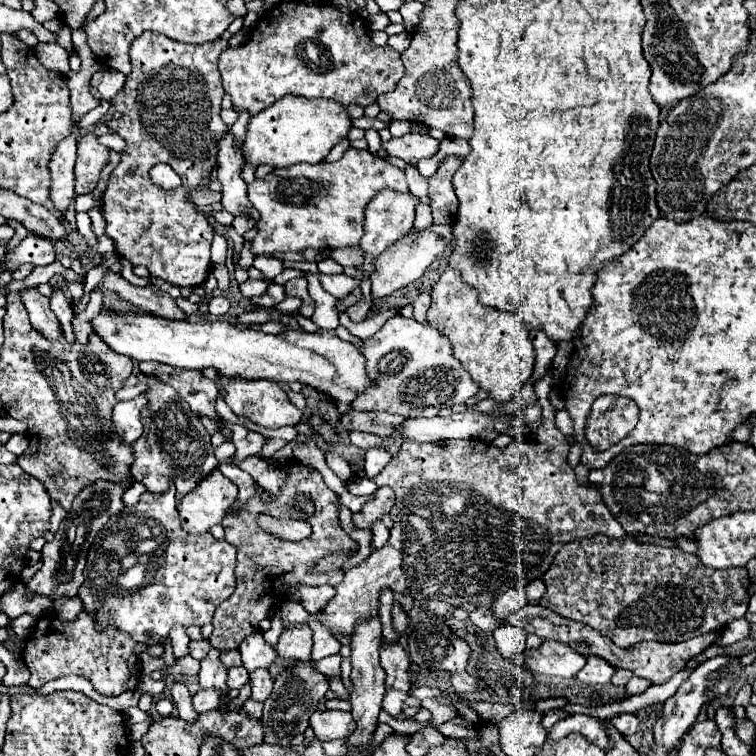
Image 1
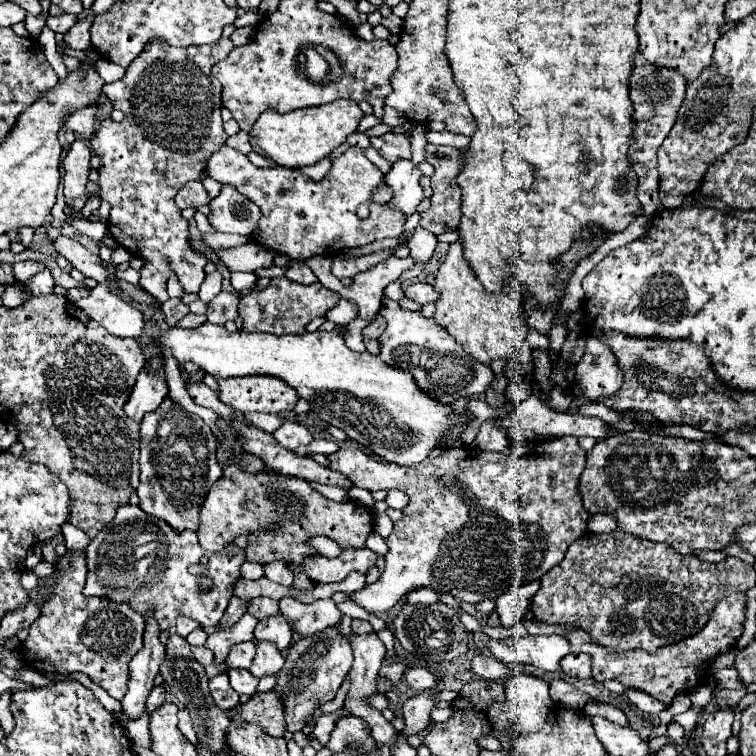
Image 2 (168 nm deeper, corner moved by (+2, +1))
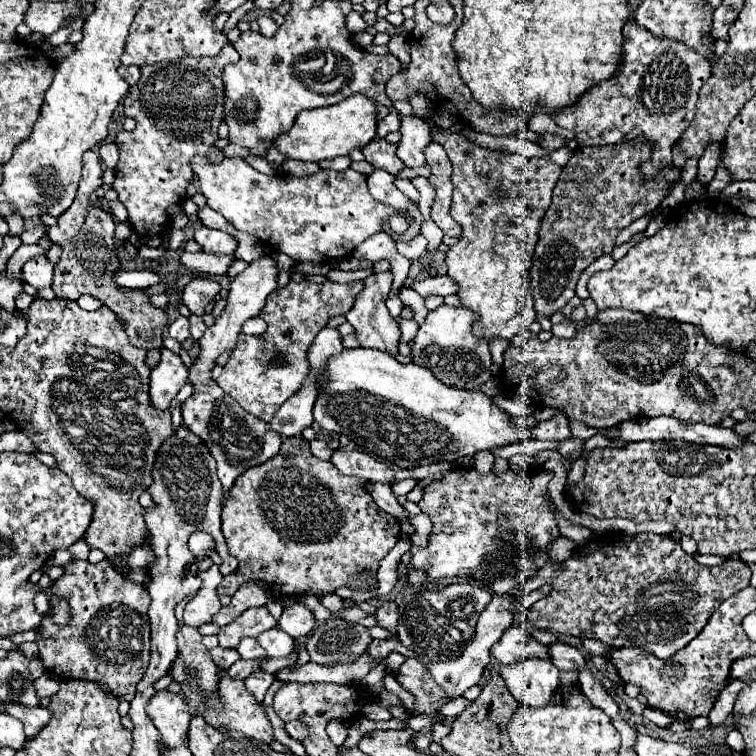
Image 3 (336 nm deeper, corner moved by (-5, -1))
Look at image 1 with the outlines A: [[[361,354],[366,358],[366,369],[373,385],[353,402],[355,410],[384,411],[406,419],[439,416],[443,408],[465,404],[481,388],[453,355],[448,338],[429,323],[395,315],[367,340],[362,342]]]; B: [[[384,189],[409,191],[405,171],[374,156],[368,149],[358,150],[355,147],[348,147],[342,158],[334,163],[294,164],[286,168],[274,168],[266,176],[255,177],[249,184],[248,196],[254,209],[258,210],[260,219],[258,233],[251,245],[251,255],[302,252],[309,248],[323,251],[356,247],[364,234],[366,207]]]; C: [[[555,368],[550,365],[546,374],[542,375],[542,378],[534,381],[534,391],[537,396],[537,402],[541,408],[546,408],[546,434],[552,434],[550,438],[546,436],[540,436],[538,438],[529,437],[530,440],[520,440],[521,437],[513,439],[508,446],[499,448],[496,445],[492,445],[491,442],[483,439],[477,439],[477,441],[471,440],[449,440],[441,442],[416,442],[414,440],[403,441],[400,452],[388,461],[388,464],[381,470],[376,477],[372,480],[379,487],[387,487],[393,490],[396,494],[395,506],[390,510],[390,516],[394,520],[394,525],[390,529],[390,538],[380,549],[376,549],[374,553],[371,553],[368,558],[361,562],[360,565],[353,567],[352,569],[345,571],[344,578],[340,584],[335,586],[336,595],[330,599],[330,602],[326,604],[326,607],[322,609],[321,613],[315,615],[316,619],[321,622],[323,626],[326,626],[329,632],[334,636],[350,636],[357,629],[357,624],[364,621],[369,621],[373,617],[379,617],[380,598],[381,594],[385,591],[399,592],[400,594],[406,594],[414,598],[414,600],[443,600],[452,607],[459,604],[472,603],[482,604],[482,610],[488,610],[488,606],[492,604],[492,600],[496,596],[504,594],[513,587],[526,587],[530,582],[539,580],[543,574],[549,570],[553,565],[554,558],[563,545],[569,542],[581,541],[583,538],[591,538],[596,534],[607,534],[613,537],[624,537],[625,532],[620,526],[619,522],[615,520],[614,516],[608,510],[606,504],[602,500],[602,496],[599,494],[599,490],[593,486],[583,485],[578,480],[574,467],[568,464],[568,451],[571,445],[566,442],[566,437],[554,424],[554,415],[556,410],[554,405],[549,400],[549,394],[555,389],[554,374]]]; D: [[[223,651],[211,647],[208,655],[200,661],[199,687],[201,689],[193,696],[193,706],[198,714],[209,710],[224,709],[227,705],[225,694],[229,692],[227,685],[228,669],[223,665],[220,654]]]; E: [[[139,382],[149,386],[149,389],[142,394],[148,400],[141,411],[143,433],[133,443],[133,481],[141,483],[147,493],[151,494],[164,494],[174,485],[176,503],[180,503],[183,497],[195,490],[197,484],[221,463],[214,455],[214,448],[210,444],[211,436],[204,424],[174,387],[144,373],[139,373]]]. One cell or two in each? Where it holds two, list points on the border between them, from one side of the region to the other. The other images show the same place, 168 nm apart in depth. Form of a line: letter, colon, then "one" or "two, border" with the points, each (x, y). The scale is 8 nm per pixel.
A: one
B: one
C: one
D: two, border (201, 689), (212, 686), (221, 693), (219, 708)
E: one

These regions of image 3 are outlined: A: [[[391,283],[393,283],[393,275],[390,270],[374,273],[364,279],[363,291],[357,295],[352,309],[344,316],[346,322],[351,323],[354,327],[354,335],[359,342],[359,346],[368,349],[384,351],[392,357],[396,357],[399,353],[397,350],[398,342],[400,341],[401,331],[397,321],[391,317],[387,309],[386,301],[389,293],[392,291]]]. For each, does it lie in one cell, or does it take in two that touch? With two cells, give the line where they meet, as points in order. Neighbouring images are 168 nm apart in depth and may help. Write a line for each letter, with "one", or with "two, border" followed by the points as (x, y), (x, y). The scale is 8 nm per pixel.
A: one

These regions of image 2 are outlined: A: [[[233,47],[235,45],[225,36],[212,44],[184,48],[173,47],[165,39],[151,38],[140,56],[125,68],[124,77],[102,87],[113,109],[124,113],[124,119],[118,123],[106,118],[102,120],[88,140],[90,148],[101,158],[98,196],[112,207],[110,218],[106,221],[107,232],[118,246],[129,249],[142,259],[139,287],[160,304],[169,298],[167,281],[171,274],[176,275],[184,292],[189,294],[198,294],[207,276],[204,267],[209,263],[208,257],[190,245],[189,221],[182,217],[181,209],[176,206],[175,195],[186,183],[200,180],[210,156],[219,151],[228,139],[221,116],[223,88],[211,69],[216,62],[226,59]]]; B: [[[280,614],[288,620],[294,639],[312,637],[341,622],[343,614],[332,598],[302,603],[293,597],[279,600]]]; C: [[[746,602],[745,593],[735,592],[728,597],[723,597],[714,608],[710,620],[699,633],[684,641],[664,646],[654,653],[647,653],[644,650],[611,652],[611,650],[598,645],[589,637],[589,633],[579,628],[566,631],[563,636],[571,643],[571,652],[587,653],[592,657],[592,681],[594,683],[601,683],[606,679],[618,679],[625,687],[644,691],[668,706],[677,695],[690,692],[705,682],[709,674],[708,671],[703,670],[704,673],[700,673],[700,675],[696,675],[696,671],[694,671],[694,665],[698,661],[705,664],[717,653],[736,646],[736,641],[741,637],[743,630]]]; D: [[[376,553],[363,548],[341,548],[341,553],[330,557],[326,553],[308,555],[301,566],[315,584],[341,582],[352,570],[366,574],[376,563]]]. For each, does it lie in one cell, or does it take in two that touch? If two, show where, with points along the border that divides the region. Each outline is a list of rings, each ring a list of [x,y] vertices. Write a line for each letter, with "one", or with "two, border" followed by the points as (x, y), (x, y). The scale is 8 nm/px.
A: one
B: one
C: one
D: one

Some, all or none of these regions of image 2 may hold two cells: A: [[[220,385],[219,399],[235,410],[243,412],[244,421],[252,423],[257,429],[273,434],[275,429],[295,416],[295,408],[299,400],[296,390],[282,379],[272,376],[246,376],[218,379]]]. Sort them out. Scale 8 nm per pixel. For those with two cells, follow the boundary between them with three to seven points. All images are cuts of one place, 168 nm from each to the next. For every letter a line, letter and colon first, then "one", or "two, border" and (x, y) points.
A: two, border (244, 413), (246, 411), (268, 412), (280, 415), (285, 420)

